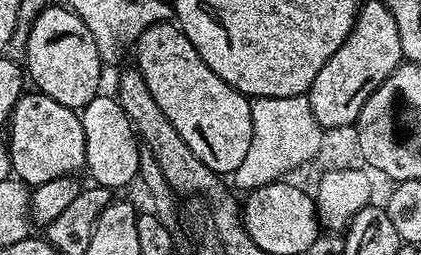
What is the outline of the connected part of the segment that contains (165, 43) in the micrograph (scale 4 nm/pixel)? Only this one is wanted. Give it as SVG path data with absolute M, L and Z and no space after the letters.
M174 21L158 22L145 28L145 32L141 32L134 43L134 50L134 65L141 72L141 76L145 76L145 84L149 84L153 100L157 100L161 112L169 116L169 124L173 124L173 128L181 132L181 140L185 140L185 144L193 148L193 156L197 156L197 160L201 160L201 164L205 164L215 174L234 175L235 170L241 168L245 155L249 153L249 144L253 140L252 99L225 84L225 80L221 80L221 76L217 76L217 72L213 72L213 68L209 68L205 60L201 60L189 36L185 36L185 32L179 29Z

